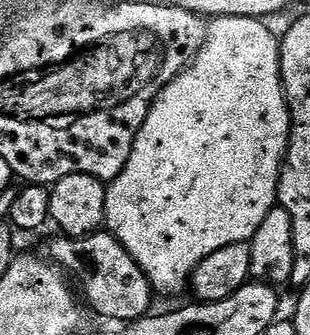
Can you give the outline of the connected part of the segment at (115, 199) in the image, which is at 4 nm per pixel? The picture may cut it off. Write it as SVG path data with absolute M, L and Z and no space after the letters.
M227 16L214 18L208 23L209 31L205 43L196 58L186 66L183 73L167 84L155 100L139 136L131 148L131 156L123 168L123 172L114 182L108 183L105 191L105 224L104 229L112 234L129 255L139 264L139 268L147 276L149 285L158 295L177 294L190 285L195 268L219 248L227 248L231 244L249 242L255 232L259 232L259 224L267 220L267 216L278 205L277 186L281 182L281 167L285 165L285 154L289 151L289 133L291 132L291 116L289 115L289 100L285 96L285 86L281 82L281 43L278 35L272 34L265 27L266 23L259 18L240 18Z

